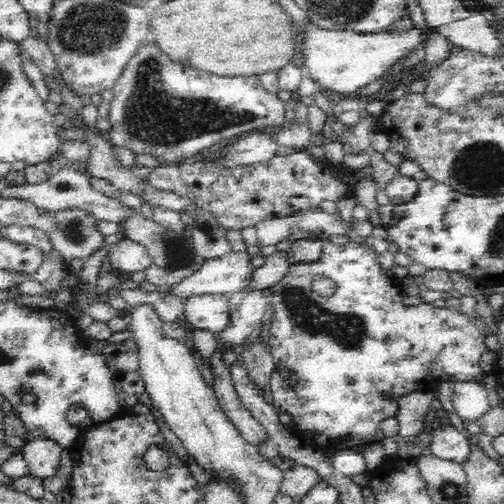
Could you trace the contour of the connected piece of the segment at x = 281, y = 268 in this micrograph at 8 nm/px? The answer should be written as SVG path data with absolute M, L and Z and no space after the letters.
M290 249L274 251L265 257L265 262L260 268L256 268L248 290L270 289L286 276L286 267L289 266L288 254Z

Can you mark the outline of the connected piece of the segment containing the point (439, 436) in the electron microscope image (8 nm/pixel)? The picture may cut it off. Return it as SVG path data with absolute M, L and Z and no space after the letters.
M452 421L440 422L436 433L432 435L429 446L436 456L459 462L461 465L470 456L470 442L461 428Z

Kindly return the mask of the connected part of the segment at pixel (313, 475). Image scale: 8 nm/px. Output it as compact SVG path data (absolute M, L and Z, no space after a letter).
M294 464L284 471L279 492L288 494L293 499L301 499L320 481L321 474L318 473L318 470L302 464Z

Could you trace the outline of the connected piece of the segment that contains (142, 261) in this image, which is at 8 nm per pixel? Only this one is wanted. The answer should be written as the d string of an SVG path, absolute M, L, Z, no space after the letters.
M123 238L112 244L107 255L112 270L118 270L127 276L134 272L144 272L153 264L148 248L134 239Z

